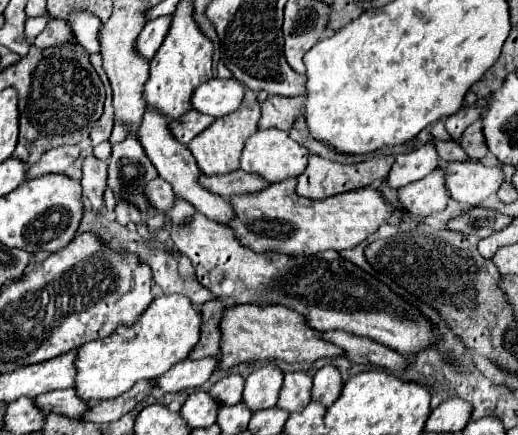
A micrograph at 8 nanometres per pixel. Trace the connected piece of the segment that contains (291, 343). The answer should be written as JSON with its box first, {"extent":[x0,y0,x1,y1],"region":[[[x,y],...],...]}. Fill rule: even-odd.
{"extent":[220,304,342,370],"region":[[[232,304],[222,312],[220,318],[220,370],[242,362],[258,360],[284,360],[284,362],[314,362],[318,358],[342,356],[340,348],[324,342],[318,330],[312,330],[304,316],[288,310],[284,306],[252,306],[252,304]]]}

